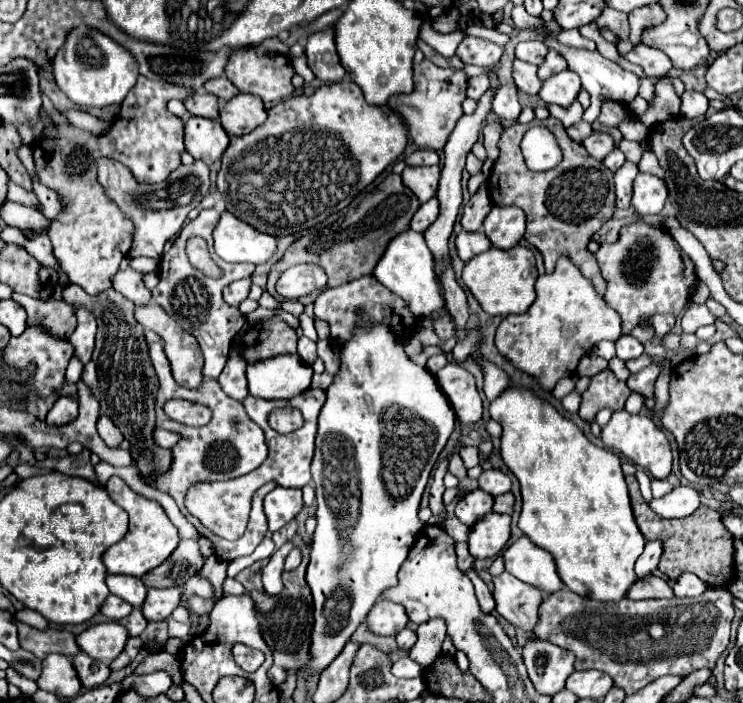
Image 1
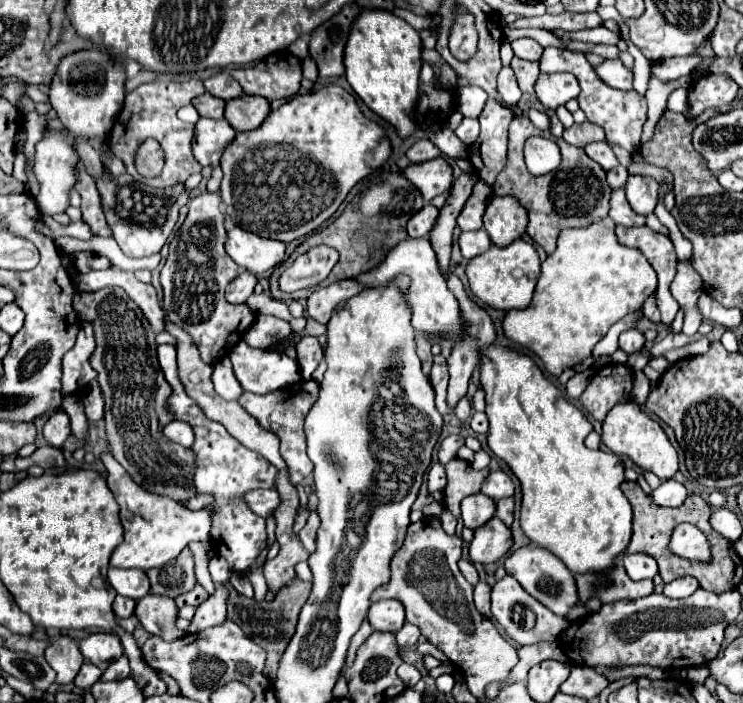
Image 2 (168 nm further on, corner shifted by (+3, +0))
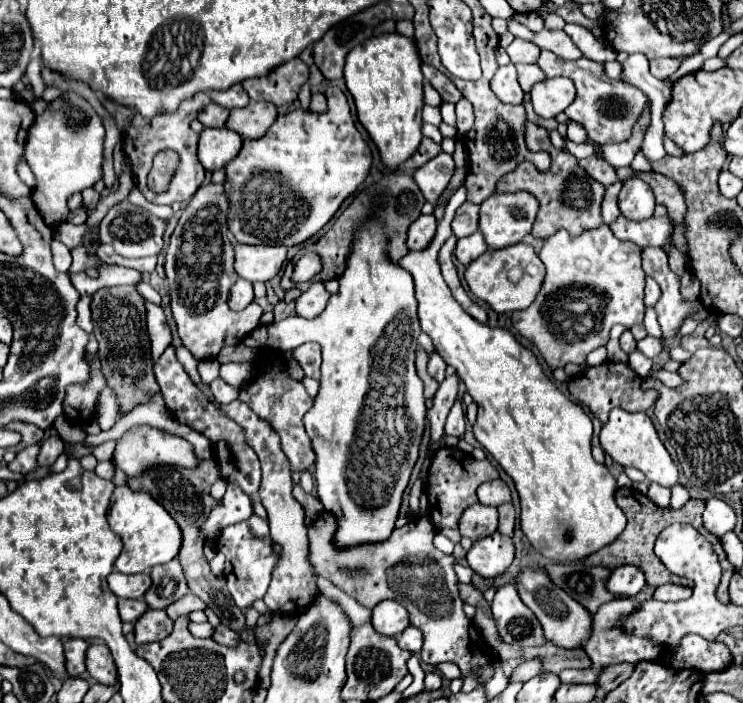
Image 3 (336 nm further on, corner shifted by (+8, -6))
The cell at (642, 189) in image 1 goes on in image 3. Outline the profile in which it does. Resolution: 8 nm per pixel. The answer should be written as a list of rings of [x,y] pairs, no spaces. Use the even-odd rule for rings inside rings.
[[[632,177],[624,181],[618,205],[620,205],[620,213],[626,219],[636,219],[636,221],[648,219],[654,213],[654,195],[642,179]]]

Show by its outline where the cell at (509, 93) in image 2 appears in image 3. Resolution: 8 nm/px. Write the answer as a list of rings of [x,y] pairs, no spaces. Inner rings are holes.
[[[512,63],[506,67],[498,67],[496,75],[492,77],[492,91],[502,103],[510,103],[510,105],[522,103],[524,93],[516,81],[516,69]]]

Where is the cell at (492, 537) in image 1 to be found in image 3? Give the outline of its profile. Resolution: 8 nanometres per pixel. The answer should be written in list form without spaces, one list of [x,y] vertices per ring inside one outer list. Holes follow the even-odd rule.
[[[496,531],[484,539],[474,541],[466,559],[474,573],[482,577],[496,577],[512,563],[514,543],[510,537],[504,537]]]

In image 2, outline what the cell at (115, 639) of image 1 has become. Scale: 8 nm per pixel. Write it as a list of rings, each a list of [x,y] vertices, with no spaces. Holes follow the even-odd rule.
[[[93,633],[79,643],[79,649],[87,661],[105,669],[113,659],[123,655],[121,641],[113,633]]]

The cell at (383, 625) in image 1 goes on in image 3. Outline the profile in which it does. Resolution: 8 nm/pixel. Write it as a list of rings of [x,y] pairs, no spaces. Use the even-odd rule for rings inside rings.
[[[388,599],[388,601],[380,601],[374,609],[372,609],[372,627],[376,629],[376,633],[386,635],[386,637],[396,637],[400,635],[406,627],[410,625],[408,621],[408,613],[406,609]]]

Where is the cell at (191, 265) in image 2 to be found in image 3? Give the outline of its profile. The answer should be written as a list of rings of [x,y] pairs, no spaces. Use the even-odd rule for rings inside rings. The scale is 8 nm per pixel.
[[[208,183],[206,187],[200,187],[182,211],[166,249],[164,269],[170,293],[170,309],[184,347],[198,361],[218,357],[226,343],[238,345],[252,329],[260,325],[262,317],[260,305],[248,305],[246,309],[234,313],[226,303],[228,291],[238,279],[234,271],[234,251],[228,239],[226,209],[228,201],[224,197],[222,183]]]

